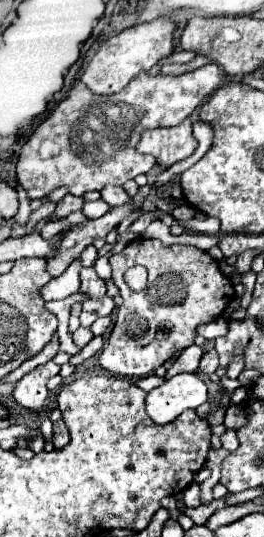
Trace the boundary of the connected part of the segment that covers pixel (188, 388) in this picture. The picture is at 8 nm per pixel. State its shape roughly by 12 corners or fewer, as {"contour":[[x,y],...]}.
{"contour":[[177,374],[147,394],[157,424],[207,402],[199,374]]}

